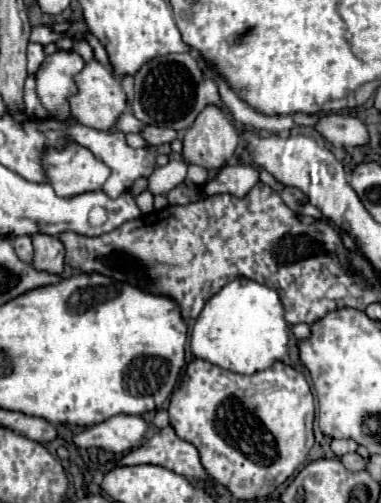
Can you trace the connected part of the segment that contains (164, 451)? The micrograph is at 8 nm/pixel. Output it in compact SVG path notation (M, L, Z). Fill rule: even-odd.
M171 426L161 428L151 440L147 440L137 450L131 450L121 460L123 466L135 466L135 464L157 464L163 466L175 474L181 474L185 478L199 478L207 486L213 486L215 482L207 474L207 470L201 464L197 448L181 440Z

